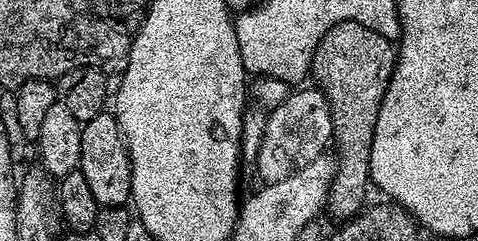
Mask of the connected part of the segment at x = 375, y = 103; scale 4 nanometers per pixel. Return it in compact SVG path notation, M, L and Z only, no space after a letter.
M343 21L325 32L313 54L311 79L327 97L331 117L333 118L332 142L337 143L335 158L337 172L333 174L333 184L329 187L328 214L333 214L337 221L348 221L366 206L365 190L370 190L369 158L371 157L371 141L375 137L375 121L379 117L379 105L387 93L387 85L393 76L397 64L397 47L394 40L383 37L383 33L375 33L367 25L359 21Z

